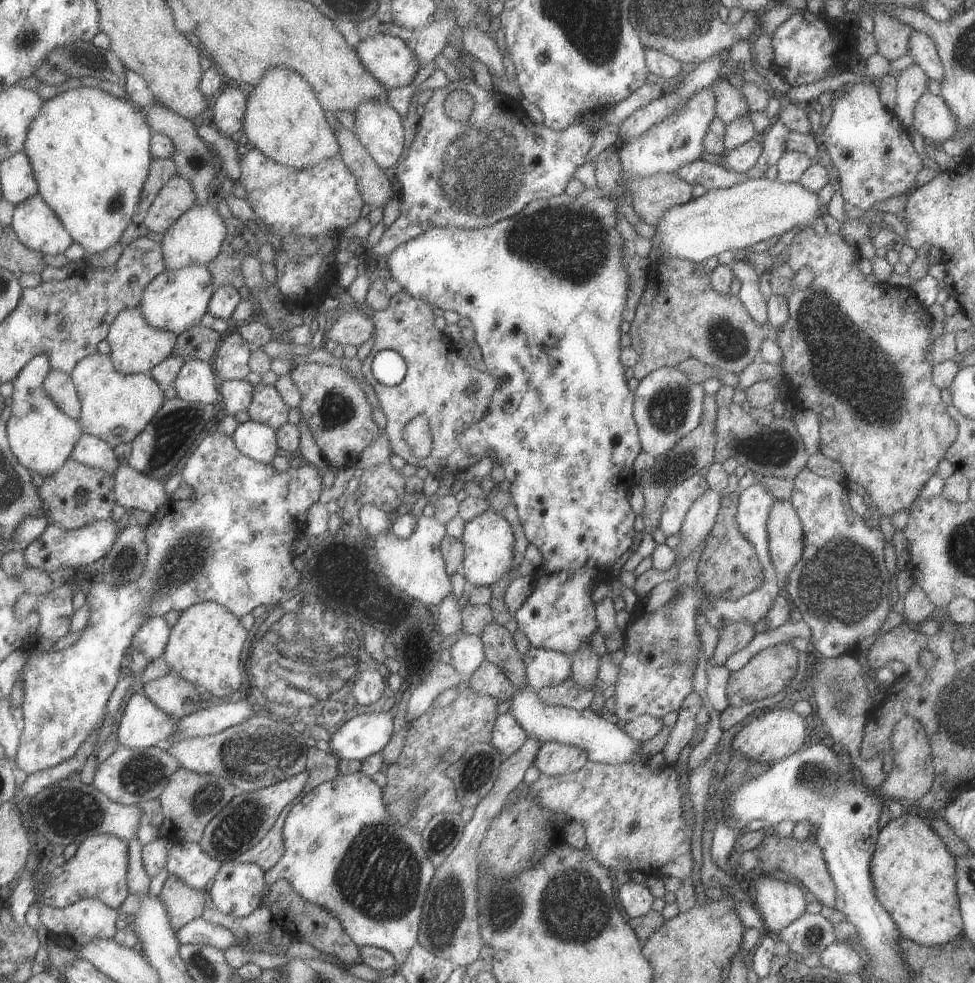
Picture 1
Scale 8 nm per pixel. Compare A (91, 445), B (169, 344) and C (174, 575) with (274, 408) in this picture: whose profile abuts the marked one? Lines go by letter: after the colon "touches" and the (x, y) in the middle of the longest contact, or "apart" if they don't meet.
A: apart
B: apart
C: apart

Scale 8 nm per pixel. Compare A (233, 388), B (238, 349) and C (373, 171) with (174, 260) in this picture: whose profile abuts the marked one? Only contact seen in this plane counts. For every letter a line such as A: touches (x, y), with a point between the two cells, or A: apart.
A: apart
B: apart
C: apart

